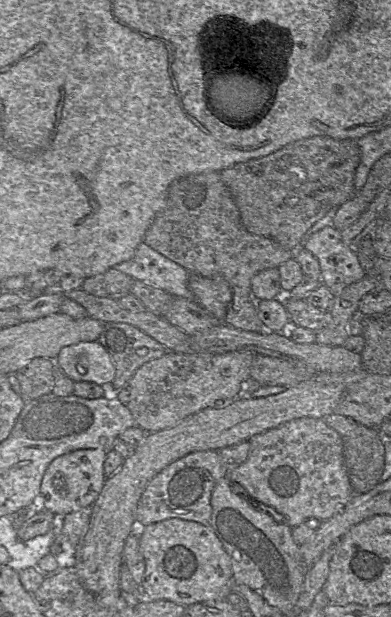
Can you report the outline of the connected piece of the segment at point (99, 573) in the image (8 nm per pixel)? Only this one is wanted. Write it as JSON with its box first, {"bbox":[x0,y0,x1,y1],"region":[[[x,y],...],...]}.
{"bbox":[69,381,343,597],"region":[[[304,381],[297,385],[288,387],[284,392],[267,397],[238,397],[224,406],[205,408],[183,420],[178,425],[153,433],[146,433],[145,439],[136,447],[132,456],[126,458],[122,466],[106,482],[101,493],[92,506],[92,515],[88,530],[81,543],[69,553],[69,562],[75,567],[78,578],[83,587],[98,597],[118,597],[123,595],[120,590],[120,573],[122,565],[122,551],[125,541],[133,532],[137,532],[136,509],[148,483],[152,478],[183,456],[203,450],[220,450],[228,446],[248,441],[252,436],[260,434],[269,429],[278,427],[293,419],[310,417],[322,418],[335,413],[343,397],[342,385],[325,385],[314,381]]]}

